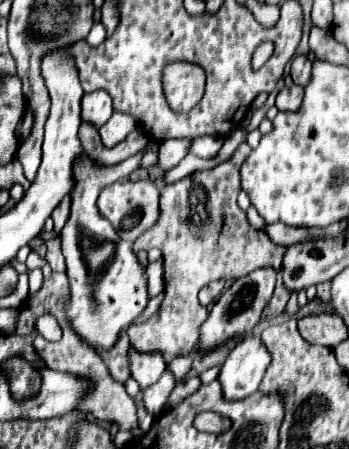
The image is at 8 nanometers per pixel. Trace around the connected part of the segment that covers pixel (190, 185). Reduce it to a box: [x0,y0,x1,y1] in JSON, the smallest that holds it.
[127,142,287,362]

